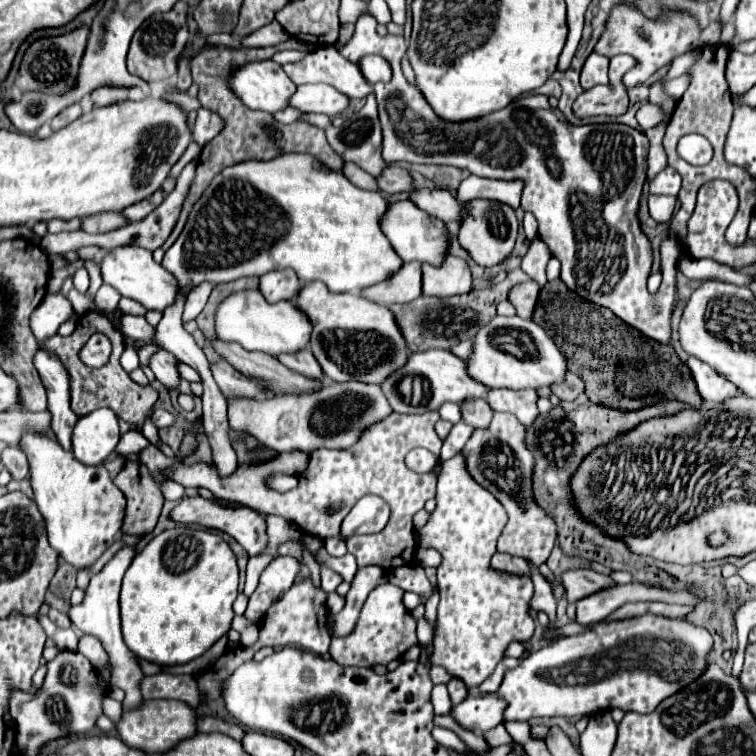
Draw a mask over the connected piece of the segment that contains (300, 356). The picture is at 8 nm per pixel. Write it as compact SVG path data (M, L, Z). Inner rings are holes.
M304 348L302 352L294 352L294 354L282 354L282 356L278 356L278 360L294 372L302 372L304 376L314 378L314 380L324 380L324 374L322 374L314 354L308 348Z

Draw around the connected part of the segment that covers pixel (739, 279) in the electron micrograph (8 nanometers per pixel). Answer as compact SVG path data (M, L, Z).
M682 256L678 262L678 268L690 280L722 280L722 282L730 282L736 286L748 286L754 280L752 274L742 274L712 258L694 260L694 258Z

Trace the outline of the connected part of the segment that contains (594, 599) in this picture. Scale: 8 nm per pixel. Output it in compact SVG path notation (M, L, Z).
M616 584L612 588L606 588L602 592L596 592L592 596L586 596L584 600L576 602L576 622L586 626L592 622L606 620L616 608L620 608L626 602L638 602L638 600L656 600L656 602L676 602L676 604L694 604L698 598L690 592L668 592L656 586L644 586L644 584Z

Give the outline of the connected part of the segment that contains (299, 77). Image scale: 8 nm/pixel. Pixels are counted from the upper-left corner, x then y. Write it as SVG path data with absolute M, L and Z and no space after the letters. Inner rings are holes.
M320 46L302 60L284 64L282 70L296 86L318 82L330 84L348 98L366 98L372 92L372 86L364 80L358 64L340 56L334 46Z

